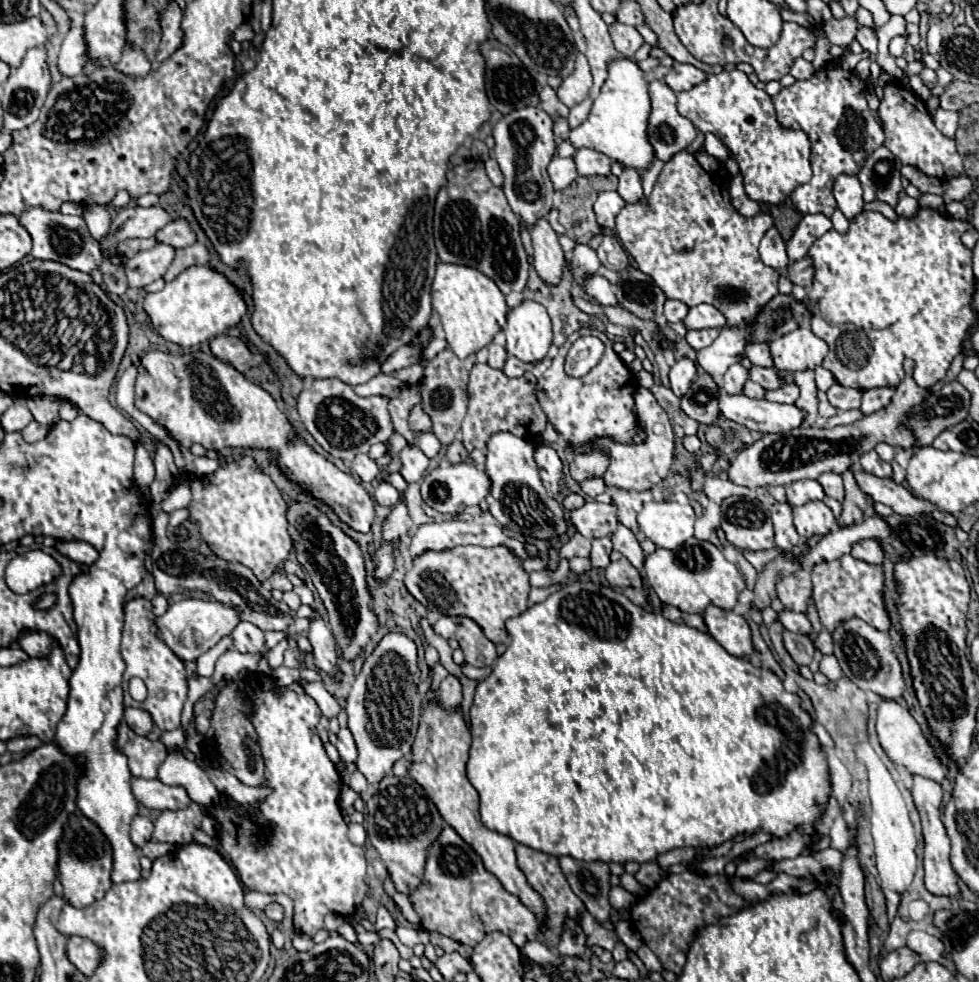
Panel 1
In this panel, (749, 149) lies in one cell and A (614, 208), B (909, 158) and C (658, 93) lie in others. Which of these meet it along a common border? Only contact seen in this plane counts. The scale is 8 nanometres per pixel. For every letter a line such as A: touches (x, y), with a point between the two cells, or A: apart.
A: apart
B: apart
C: touches (685, 116)

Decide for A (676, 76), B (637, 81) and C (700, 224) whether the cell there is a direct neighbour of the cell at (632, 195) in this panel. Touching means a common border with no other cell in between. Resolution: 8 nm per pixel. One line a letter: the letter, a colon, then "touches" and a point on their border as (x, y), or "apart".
A: apart
B: touches (633, 168)
C: touches (635, 202)

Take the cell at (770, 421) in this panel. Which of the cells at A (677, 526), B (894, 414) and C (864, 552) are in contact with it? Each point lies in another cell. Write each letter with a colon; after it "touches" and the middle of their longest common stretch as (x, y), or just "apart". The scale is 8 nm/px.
A: apart
B: touches (781, 432)
C: apart

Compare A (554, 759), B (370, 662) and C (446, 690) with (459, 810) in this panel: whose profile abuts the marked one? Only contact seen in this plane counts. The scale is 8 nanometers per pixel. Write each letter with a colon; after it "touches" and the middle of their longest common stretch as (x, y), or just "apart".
A: touches (477, 792)
B: touches (415, 734)
C: touches (445, 707)

